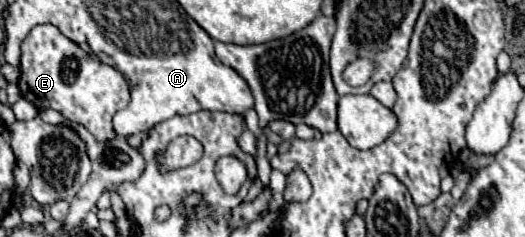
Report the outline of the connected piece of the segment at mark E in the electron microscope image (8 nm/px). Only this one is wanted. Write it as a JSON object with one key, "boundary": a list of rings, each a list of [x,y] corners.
{"boundary":[[[35,26],[21,44],[19,92],[37,108],[53,108],[65,118],[83,124],[97,140],[115,138],[111,118],[129,104],[129,86],[125,78],[111,66],[83,52],[73,40],[63,36],[55,26]]]}

